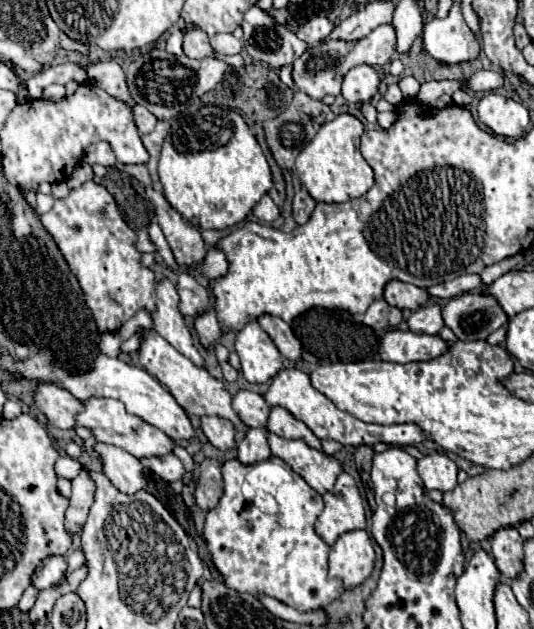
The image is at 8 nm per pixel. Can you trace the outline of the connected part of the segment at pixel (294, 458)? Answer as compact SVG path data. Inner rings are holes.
M274 433L268 435L274 457L284 459L312 489L326 493L334 487L336 477L342 473L342 463L318 449L312 449L302 439L284 439Z

